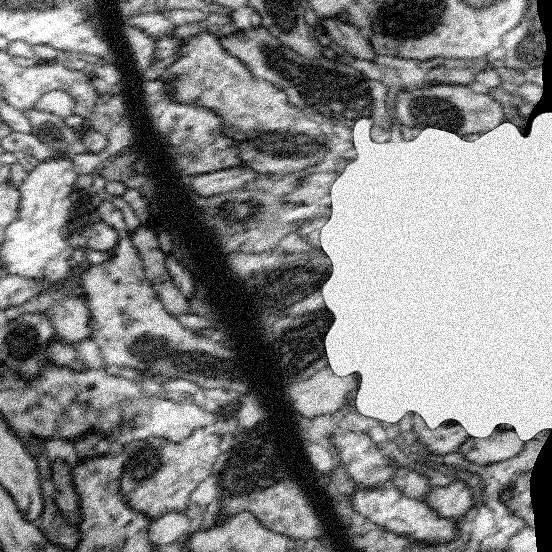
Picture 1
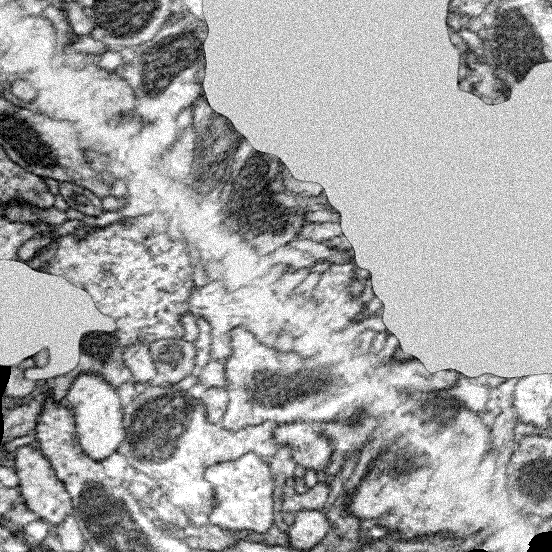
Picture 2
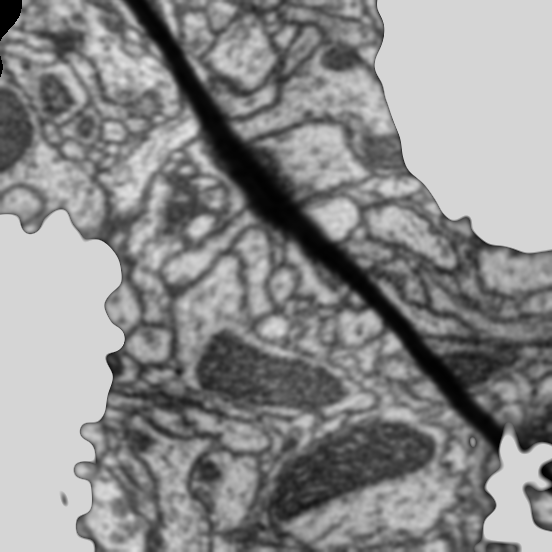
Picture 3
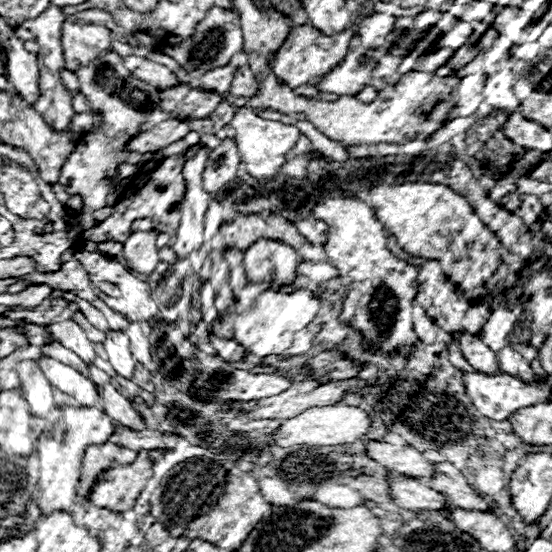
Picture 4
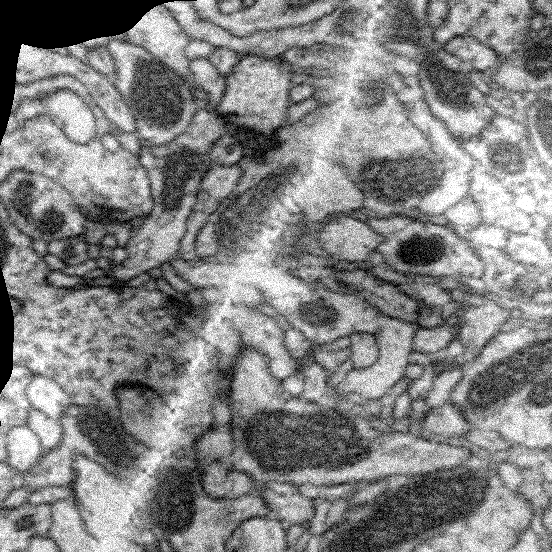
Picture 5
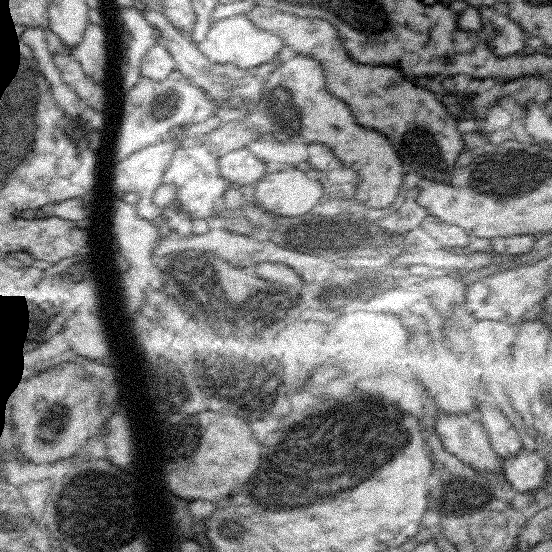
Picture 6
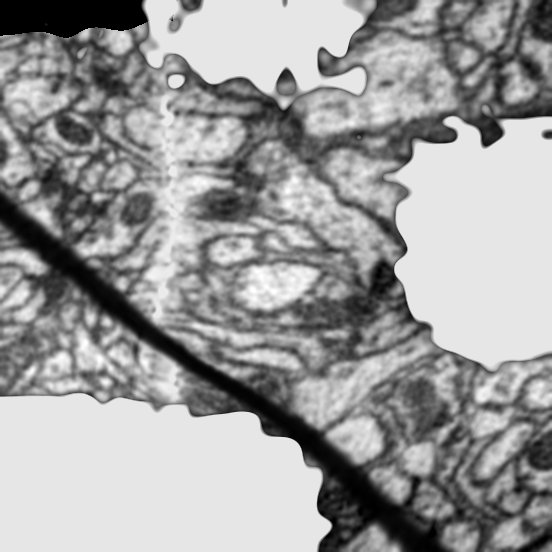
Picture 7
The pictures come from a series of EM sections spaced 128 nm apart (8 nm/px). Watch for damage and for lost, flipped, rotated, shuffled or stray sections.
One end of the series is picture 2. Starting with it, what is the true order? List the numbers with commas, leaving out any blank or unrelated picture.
2, 5, 3, 1, 6, 7, 4

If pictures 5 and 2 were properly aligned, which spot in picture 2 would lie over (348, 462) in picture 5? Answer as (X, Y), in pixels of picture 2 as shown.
(344, 403)

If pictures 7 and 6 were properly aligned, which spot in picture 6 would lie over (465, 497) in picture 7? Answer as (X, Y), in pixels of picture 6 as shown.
(505, 419)

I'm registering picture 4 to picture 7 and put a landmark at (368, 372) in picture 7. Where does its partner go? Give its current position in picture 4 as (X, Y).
(370, 380)

